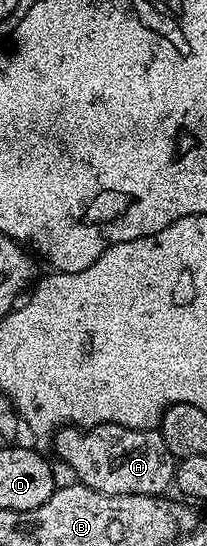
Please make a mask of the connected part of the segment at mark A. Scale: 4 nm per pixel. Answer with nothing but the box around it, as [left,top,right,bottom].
[54,423,175,496]

